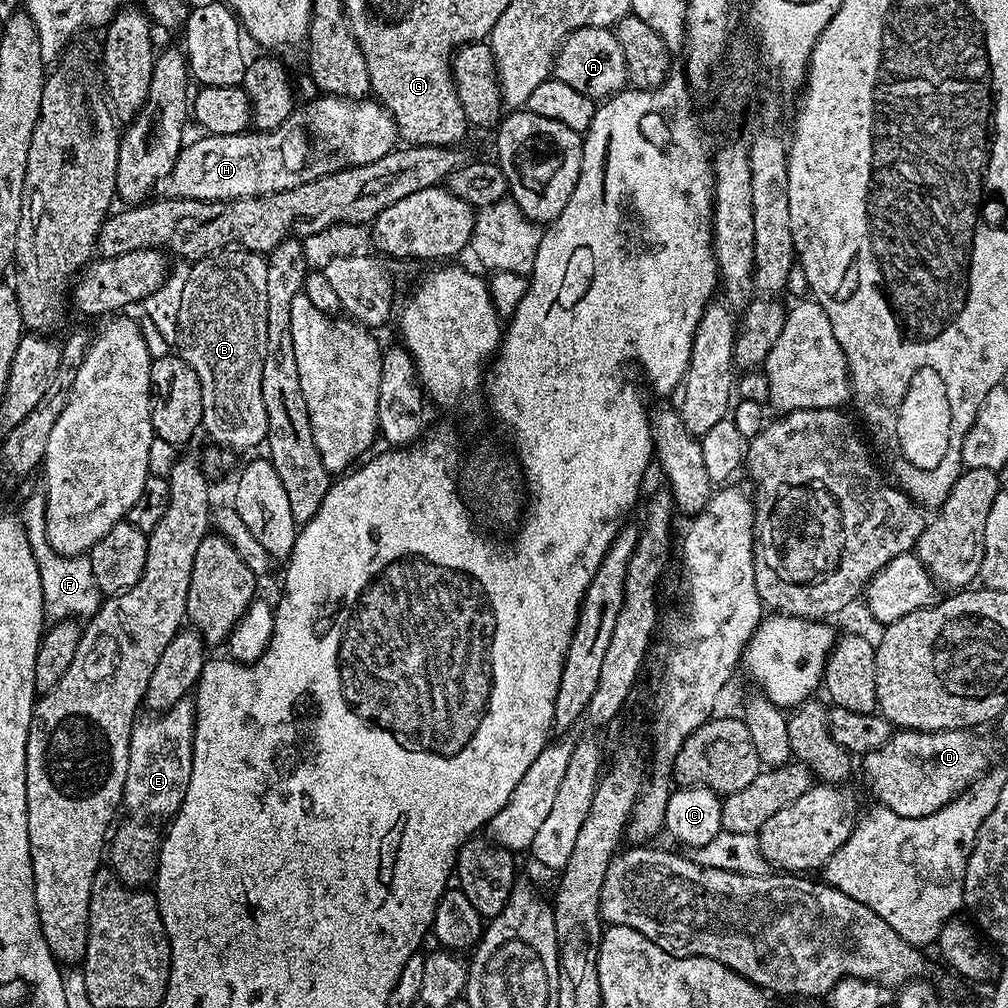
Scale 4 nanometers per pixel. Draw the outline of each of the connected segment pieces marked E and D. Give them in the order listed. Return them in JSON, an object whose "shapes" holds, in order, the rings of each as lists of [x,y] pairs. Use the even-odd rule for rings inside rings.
{"shapes":[[[[185,698],[179,700],[170,710],[165,712],[157,712],[155,714],[144,714],[137,719],[132,725],[132,733],[130,734],[130,766],[126,770],[126,782],[124,783],[124,803],[125,809],[129,808],[129,813],[143,814],[148,818],[156,818],[152,816],[165,816],[171,818],[176,815],[176,811],[182,806],[184,795],[186,794],[186,786],[190,782],[190,770],[192,769],[192,751],[194,750],[194,730],[196,729],[196,706],[191,699]]],[[[896,730],[881,748],[863,753],[864,776],[885,808],[902,818],[922,818],[942,810],[993,767],[988,744],[971,731],[914,732]]]]}

